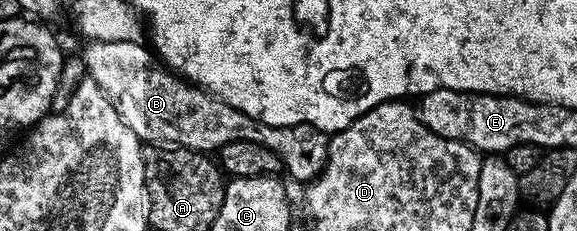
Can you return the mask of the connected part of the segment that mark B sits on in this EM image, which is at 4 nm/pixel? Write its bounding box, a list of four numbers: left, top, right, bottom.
[84,42,330,184]

